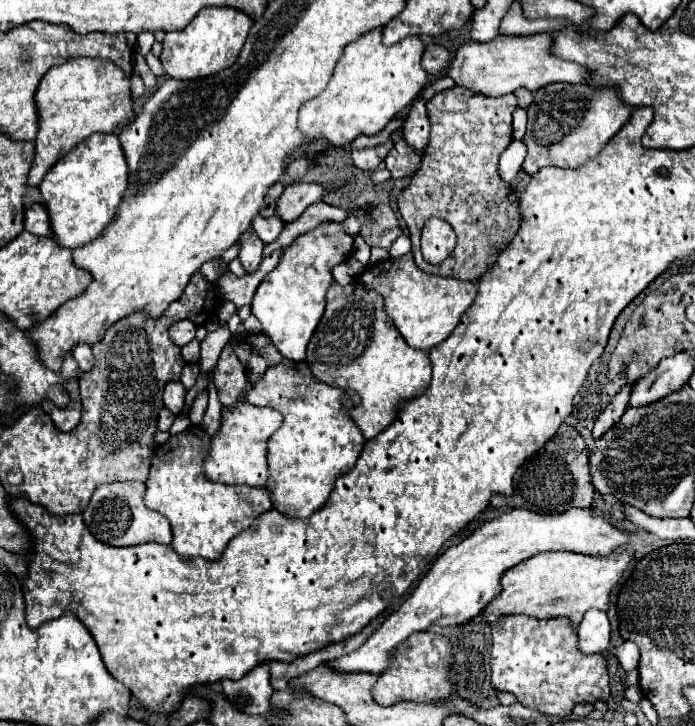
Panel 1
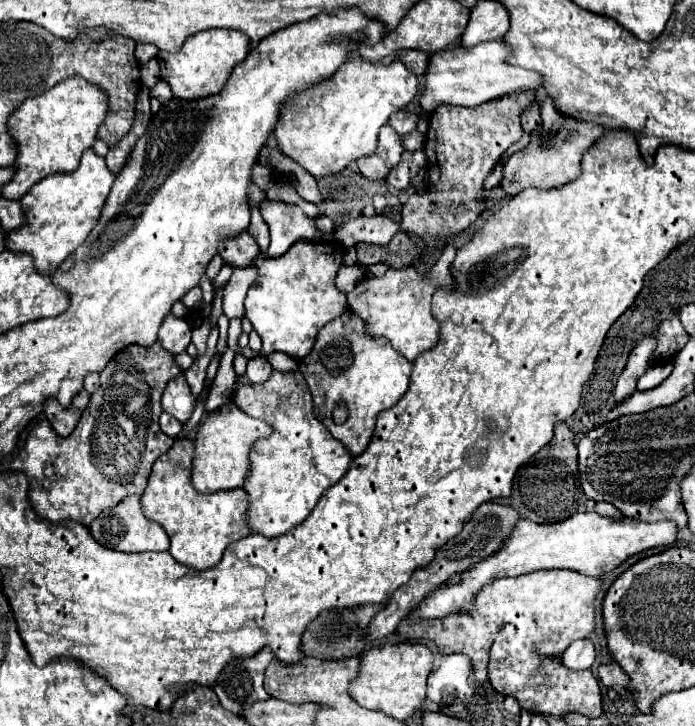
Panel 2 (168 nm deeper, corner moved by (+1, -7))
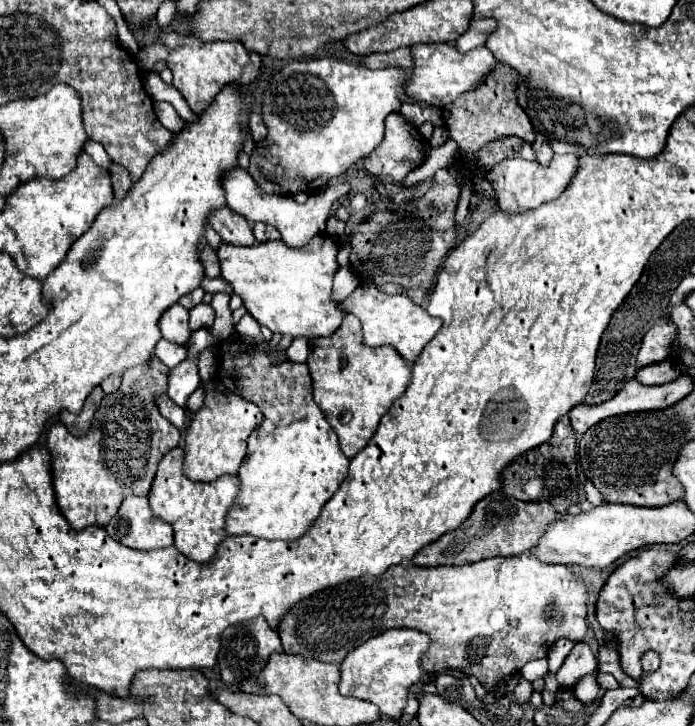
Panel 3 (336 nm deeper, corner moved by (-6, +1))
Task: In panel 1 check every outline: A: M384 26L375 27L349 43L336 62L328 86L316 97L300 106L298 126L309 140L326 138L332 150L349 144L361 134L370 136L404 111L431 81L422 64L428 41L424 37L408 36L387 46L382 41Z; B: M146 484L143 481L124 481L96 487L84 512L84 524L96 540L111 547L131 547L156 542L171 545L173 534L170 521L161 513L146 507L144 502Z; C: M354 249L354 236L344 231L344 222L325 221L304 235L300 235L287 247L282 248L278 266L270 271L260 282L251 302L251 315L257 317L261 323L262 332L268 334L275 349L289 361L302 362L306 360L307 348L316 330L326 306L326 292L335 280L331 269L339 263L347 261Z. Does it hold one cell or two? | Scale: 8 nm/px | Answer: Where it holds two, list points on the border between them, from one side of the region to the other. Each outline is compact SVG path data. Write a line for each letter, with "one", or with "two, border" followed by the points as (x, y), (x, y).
A: one
B: one
C: one

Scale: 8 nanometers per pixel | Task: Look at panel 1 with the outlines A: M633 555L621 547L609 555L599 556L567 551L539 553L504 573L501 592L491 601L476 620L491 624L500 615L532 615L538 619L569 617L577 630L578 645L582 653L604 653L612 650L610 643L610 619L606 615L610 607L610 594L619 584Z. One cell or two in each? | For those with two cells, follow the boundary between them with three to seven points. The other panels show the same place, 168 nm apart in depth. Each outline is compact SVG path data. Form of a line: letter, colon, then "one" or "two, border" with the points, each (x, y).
A: two, border (605, 612), (600, 608), (590, 608), (577, 624), (577, 628)

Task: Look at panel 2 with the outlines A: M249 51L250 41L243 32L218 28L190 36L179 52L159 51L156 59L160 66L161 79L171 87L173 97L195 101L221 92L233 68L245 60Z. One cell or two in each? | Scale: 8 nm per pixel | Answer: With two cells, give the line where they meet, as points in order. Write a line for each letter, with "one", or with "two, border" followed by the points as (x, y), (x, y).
A: one

